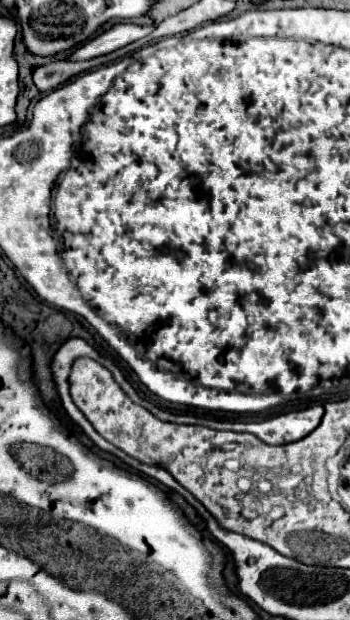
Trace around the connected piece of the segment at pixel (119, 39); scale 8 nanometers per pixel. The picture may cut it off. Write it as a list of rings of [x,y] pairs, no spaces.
[[[115,24],[111,30],[99,34],[97,38],[85,42],[81,48],[77,48],[69,60],[89,60],[95,56],[103,56],[109,52],[115,52],[147,34],[151,34],[153,26],[137,26],[137,24]]]

